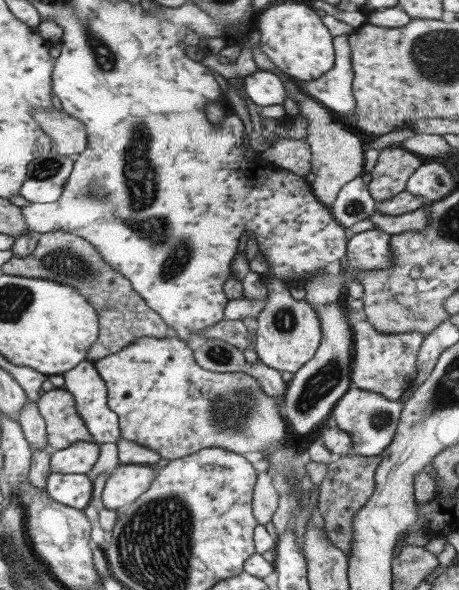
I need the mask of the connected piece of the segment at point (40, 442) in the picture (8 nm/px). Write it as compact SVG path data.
M29 399L18 416L22 424L25 436L33 449L49 449L52 454L56 448L52 448L47 440L47 421L41 414L38 402Z

